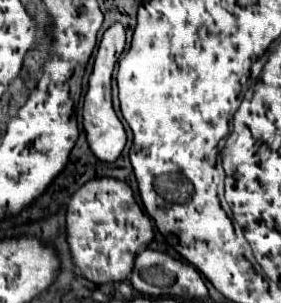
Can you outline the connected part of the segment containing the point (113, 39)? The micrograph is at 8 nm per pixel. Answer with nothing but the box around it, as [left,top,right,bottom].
[83,23,127,163]

